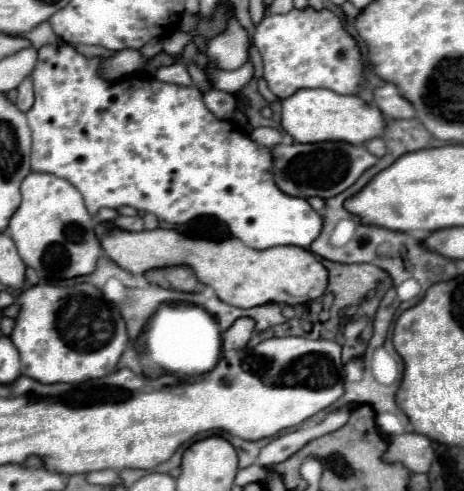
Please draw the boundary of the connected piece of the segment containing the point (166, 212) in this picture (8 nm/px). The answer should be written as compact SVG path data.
M47 45L39 49L39 61L31 75L35 83L35 105L27 113L33 133L31 167L51 173L75 185L95 215L101 207L129 205L153 213L171 225L183 225L195 217L211 215L229 225L233 237L253 249L277 245L309 247L323 229L323 217L307 199L289 197L271 179L271 153L235 129L231 121L217 119L203 103L197 87L181 87L157 79L131 85L131 79L107 83L99 77L99 57L85 57L69 45Z

